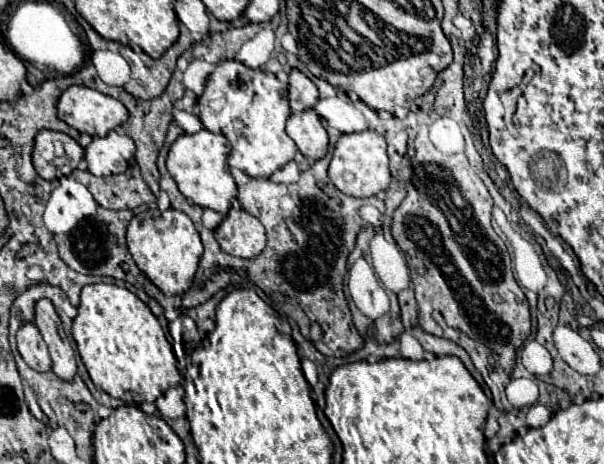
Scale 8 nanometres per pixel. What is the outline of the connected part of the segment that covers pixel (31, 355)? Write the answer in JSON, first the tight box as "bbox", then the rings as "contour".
{"bbox":[16,322,52,372],"contour":[[[34,322],[22,324],[18,334],[16,334],[16,342],[18,342],[18,352],[24,358],[24,362],[38,370],[38,372],[48,372],[52,368],[52,360],[48,354],[48,348],[36,328]]]}

